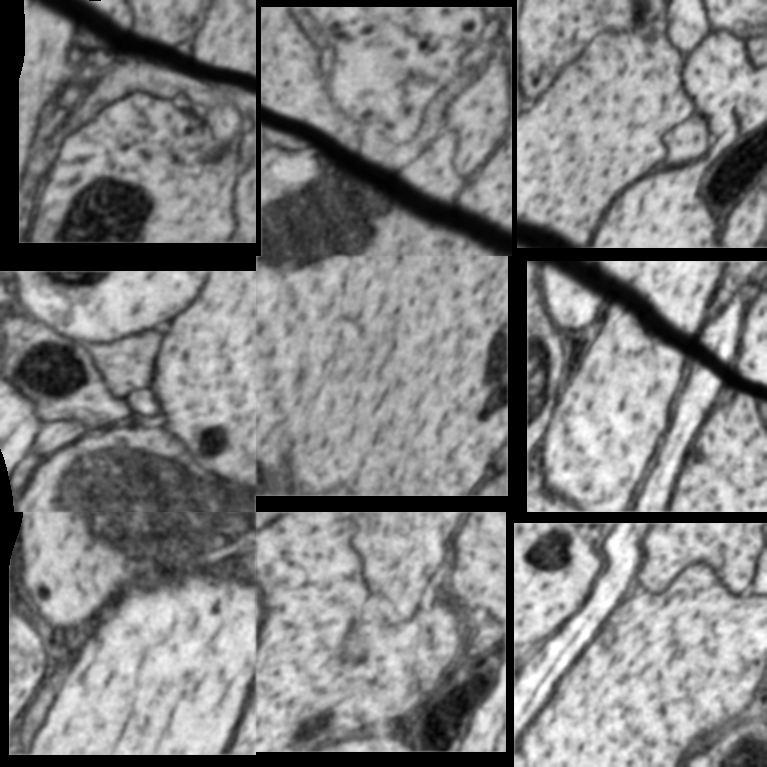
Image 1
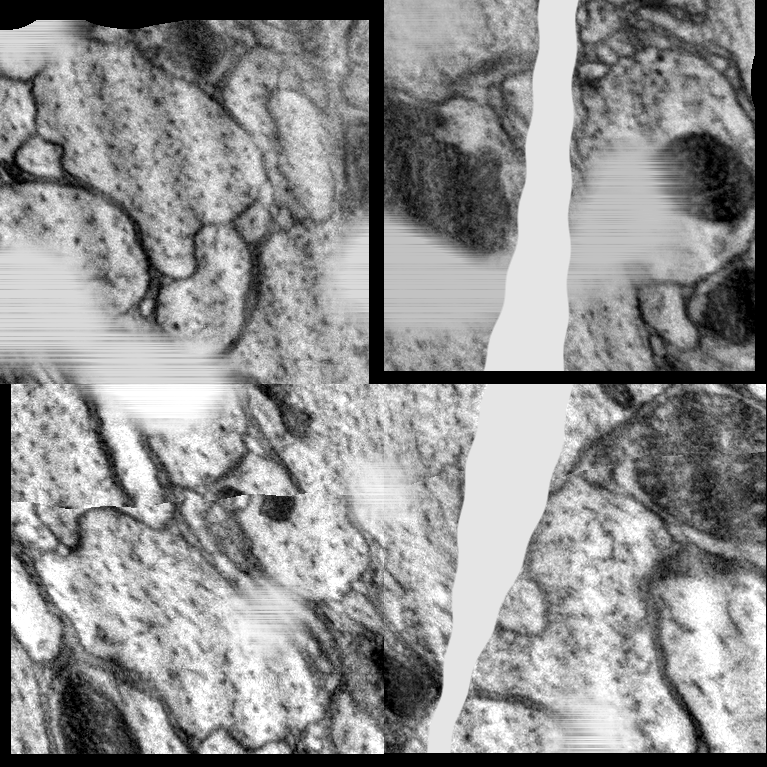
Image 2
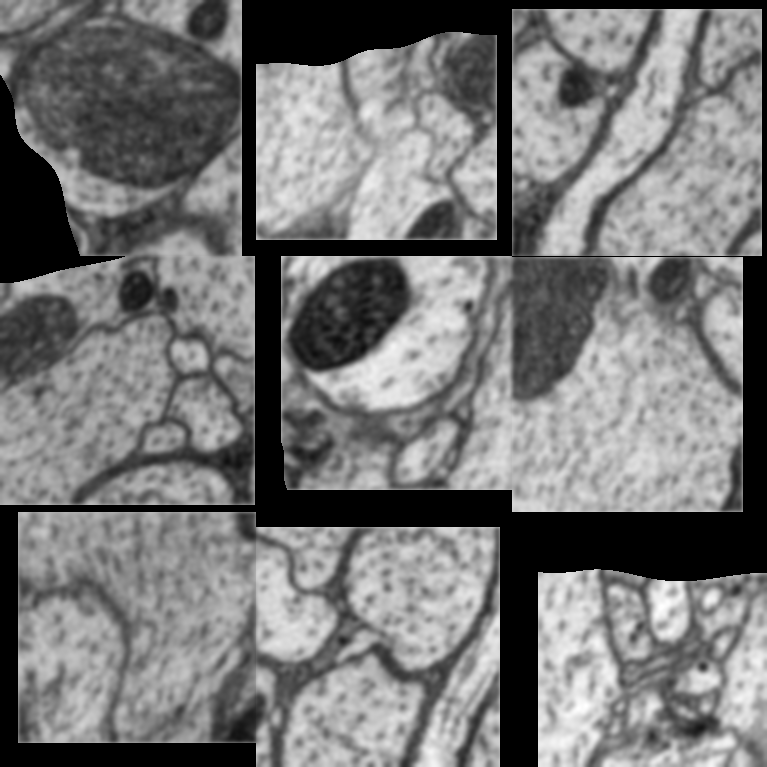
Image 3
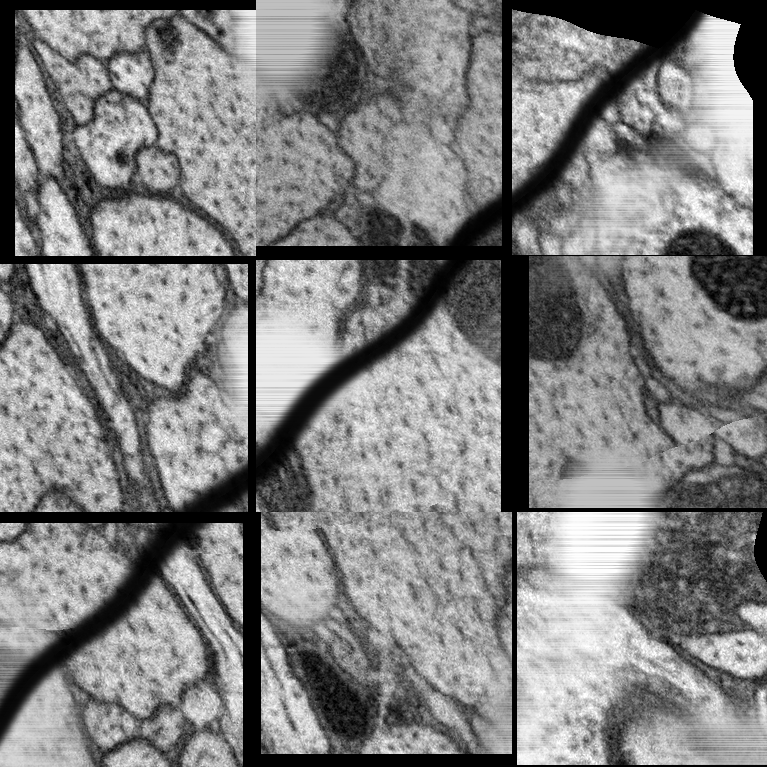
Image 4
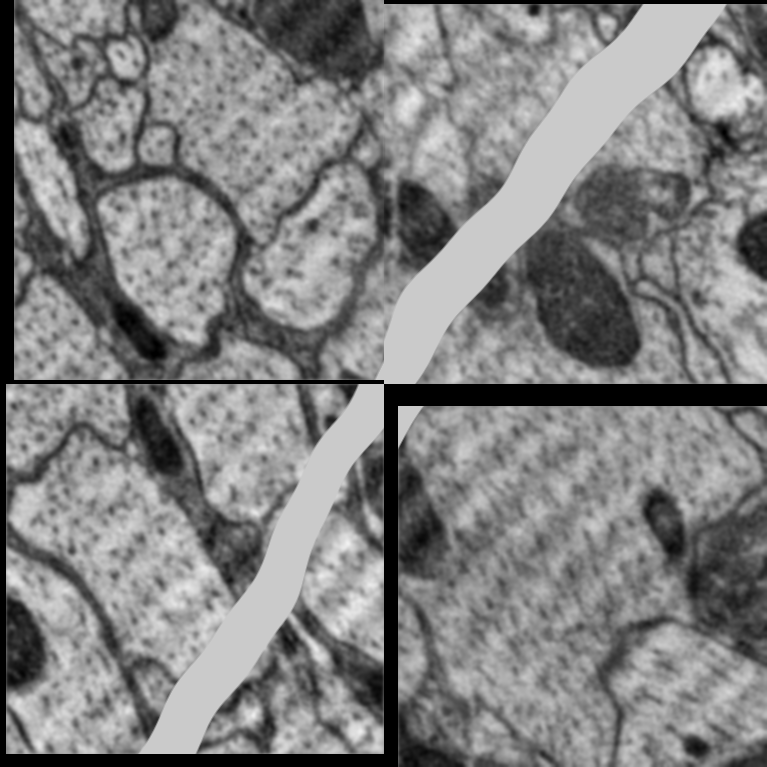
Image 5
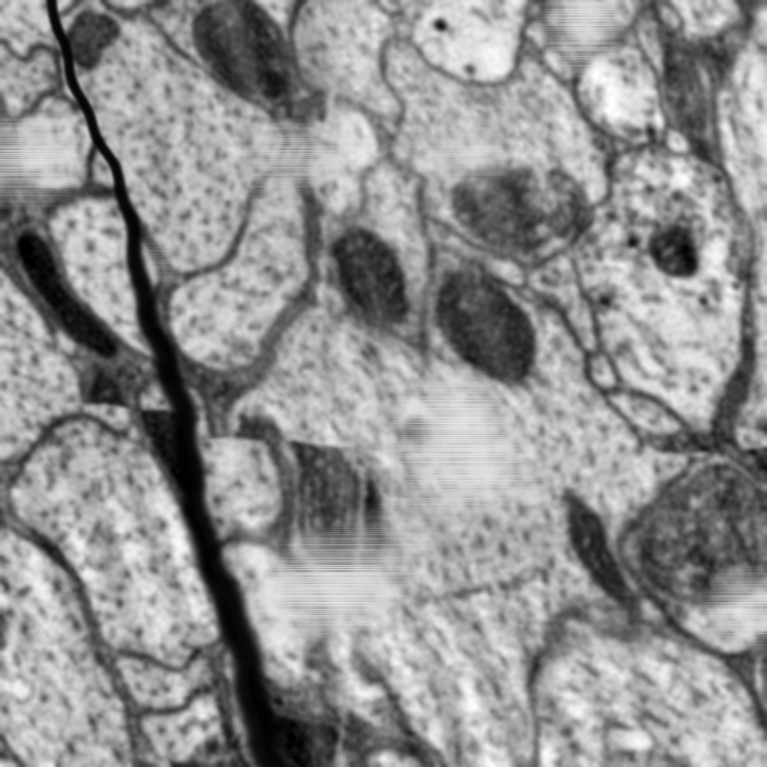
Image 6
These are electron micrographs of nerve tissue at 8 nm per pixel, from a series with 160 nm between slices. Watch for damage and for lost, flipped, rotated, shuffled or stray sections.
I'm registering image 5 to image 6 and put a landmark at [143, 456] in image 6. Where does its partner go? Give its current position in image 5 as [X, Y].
[137, 450]

